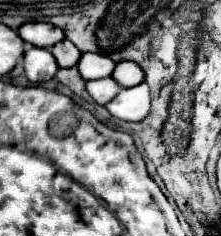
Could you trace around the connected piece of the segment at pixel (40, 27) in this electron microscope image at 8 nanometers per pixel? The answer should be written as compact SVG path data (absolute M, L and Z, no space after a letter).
M31 22L23 24L19 28L19 36L39 48L53 48L53 44L59 44L61 38L65 38L65 32L53 24L41 24L41 22Z

